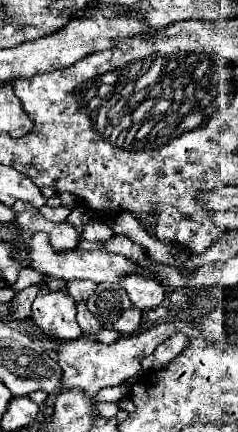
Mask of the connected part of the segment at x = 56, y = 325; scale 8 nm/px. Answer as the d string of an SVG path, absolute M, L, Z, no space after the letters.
M43 287L33 301L33 323L59 339L81 337L81 327L75 319L75 301L67 291L51 291Z

